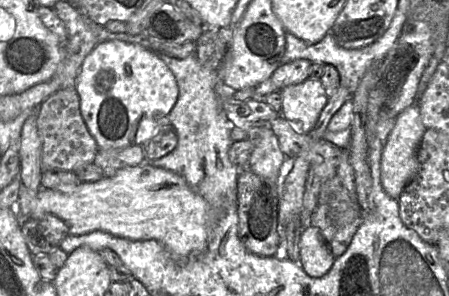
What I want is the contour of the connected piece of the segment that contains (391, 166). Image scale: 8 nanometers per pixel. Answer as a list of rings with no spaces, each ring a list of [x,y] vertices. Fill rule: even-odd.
[[[417,105],[404,109],[395,119],[382,153],[381,180],[385,192],[394,199],[399,199],[407,184],[418,170],[417,151],[426,128],[422,122]]]

